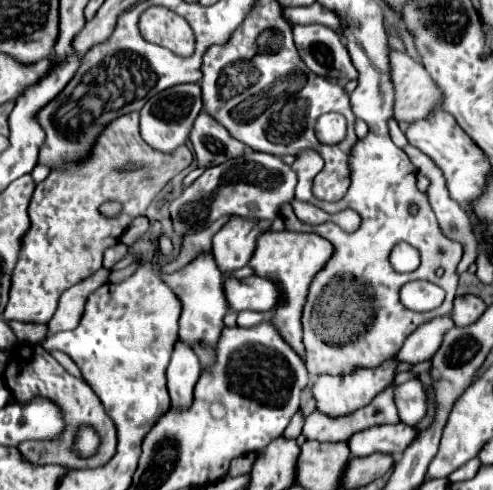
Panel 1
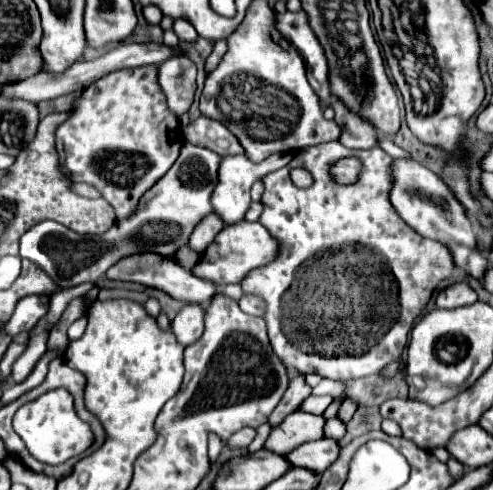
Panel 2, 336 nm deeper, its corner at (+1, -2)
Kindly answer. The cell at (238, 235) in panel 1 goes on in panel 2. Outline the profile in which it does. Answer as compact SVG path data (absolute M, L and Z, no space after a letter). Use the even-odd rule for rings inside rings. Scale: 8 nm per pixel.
M271 154L267 160L263 160L261 164L253 164L247 156L229 156L229 158L223 158L221 162L221 168L219 168L219 184L211 196L211 204L213 204L213 210L215 214L219 214L219 218L229 226L229 224L235 224L235 222L241 222L245 220L245 214L251 206L251 196L249 196L249 190L251 186L255 184L255 180L259 176L265 176L269 174L271 170L277 170L277 168L283 168L291 162L293 154Z

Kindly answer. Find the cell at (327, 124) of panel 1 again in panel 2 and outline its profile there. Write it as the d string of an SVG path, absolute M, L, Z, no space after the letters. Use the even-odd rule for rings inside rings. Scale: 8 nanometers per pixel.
M335 140L299 150L289 166L261 178L265 192L261 198L263 214L259 222L281 242L281 252L277 262L253 270L241 286L245 294L259 294L267 302L263 318L269 328L271 346L283 364L301 374L315 372L331 380L379 374L385 366L401 358L403 348L407 346L407 336L429 304L433 290L453 274L455 262L451 250L441 242L415 234L391 206L391 162L393 158L381 148L347 150ZM345 156L355 156L363 162L359 182L353 186L337 186L329 176L333 162ZM293 166L309 170L315 184L305 190L297 188L289 180L289 170Z

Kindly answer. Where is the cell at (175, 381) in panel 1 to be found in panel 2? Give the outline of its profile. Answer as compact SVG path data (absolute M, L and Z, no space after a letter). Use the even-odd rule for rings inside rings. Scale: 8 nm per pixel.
M187 304L171 322L171 334L175 334L177 342L187 348L203 334L203 314L205 310L197 304Z

